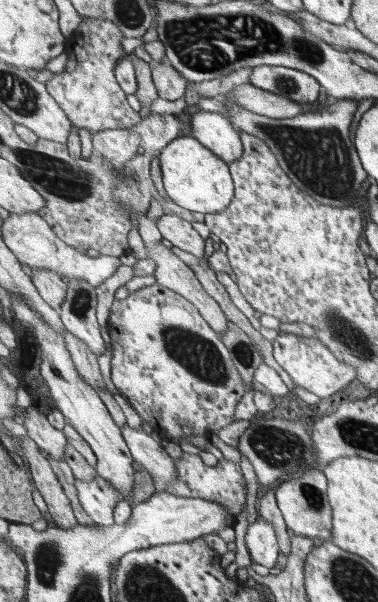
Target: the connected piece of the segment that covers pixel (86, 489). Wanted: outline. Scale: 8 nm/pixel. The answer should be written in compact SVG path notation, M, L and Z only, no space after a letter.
M101 475L92 481L75 478L78 499L91 519L101 525L114 525L116 506L124 500L123 495Z

